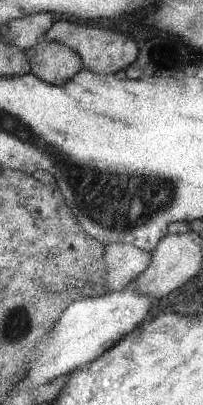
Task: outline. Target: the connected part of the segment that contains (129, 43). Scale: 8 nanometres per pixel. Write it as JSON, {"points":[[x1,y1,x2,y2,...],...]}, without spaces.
{"points":[[57,21,53,28,47,32,45,40,57,41,70,46,82,56,85,68,92,69,96,73,110,75,119,72,119,70,125,70,127,66,131,66,131,62,135,62,139,58,139,46,133,38,129,38,121,32,107,30,107,28,82,25,80,22]]}

